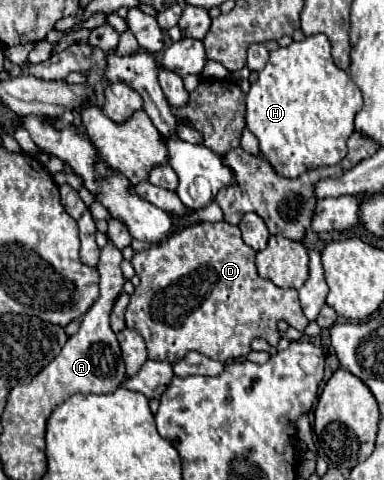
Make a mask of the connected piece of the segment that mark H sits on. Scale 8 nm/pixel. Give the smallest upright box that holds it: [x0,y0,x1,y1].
[245,33,363,179]

